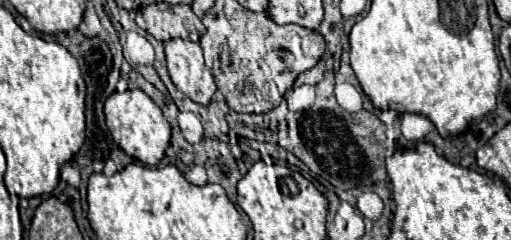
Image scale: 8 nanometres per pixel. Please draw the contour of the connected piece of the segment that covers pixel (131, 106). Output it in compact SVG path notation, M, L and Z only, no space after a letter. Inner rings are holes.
M126 90L124 94L114 92L104 104L104 114L106 114L106 126L114 142L128 156L148 166L156 166L164 158L164 152L170 144L170 124L164 118L162 110L142 90Z

